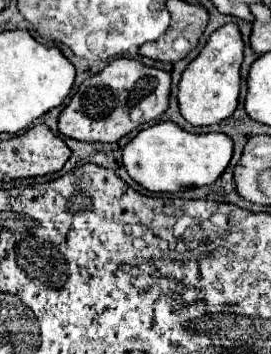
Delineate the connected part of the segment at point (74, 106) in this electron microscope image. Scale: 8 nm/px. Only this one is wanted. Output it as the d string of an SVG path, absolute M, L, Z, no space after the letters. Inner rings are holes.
M114 58L102 72L82 82L58 118L64 136L82 142L116 142L134 128L164 114L170 100L170 74L144 66L140 60Z

